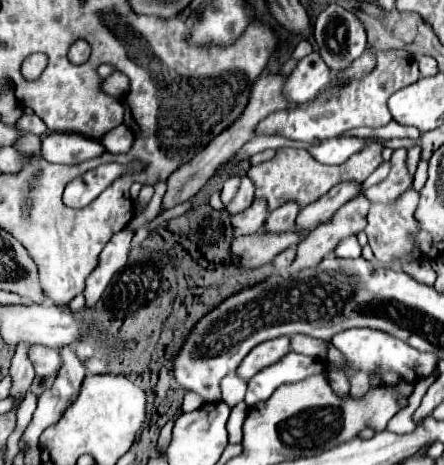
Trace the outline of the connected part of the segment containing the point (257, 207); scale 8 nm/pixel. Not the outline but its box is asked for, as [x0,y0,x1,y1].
[234,198,270,236]

